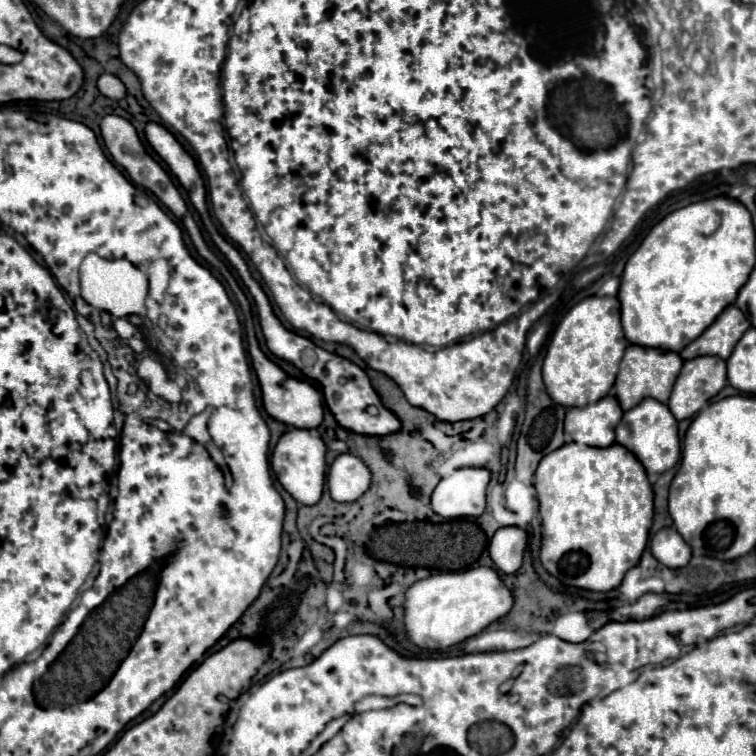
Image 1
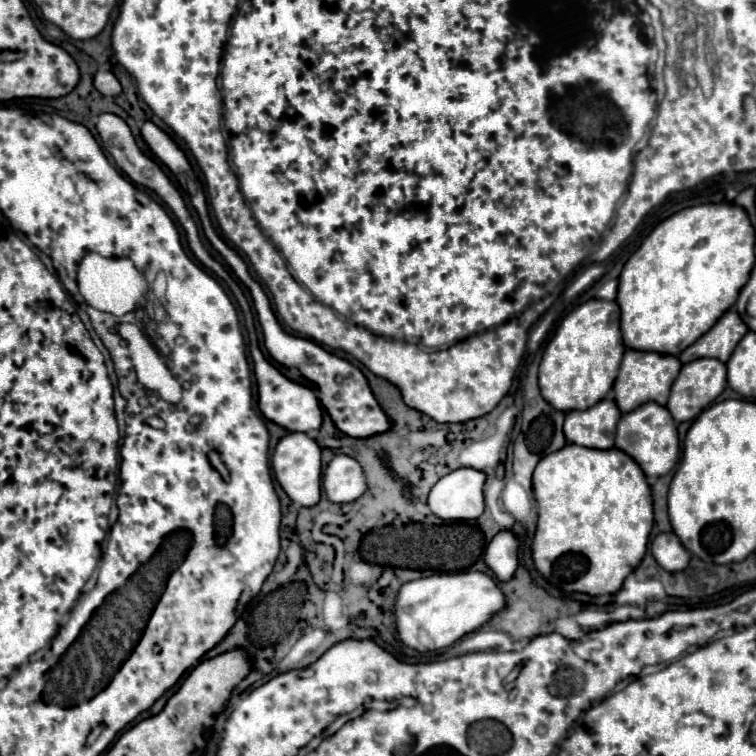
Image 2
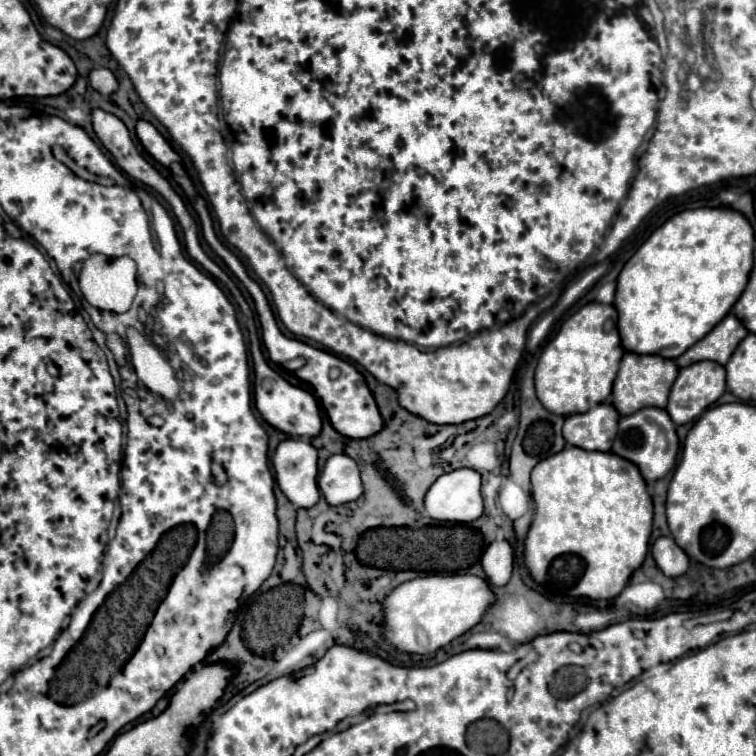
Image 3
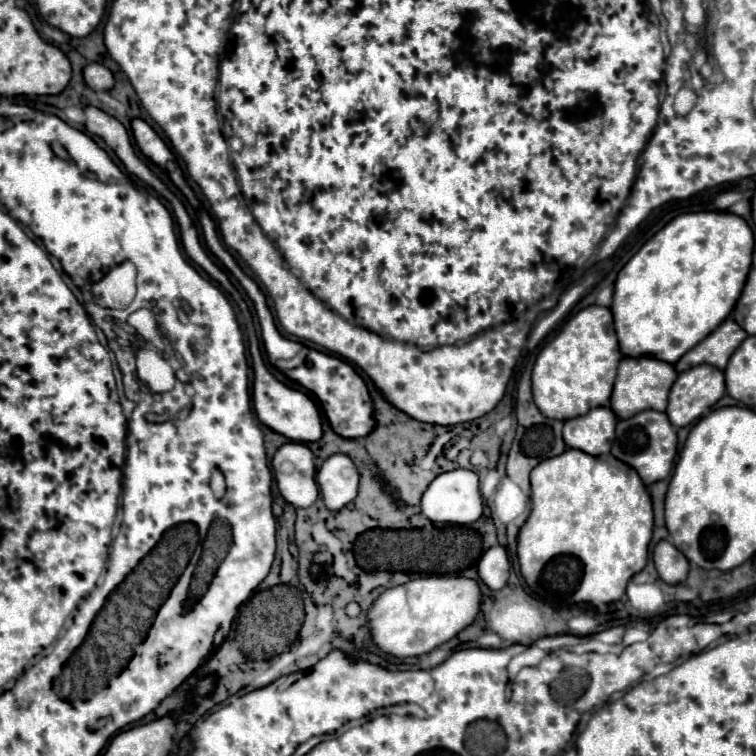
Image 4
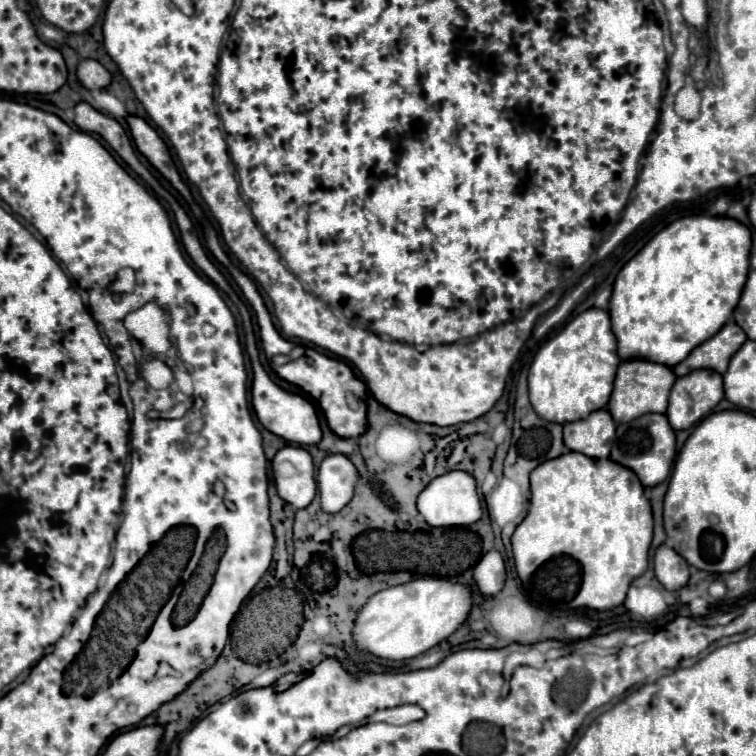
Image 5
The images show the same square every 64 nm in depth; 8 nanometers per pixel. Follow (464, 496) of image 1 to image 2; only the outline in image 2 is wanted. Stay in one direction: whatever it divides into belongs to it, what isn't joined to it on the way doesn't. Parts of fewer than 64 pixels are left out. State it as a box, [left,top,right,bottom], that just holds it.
[428,468,484,520]

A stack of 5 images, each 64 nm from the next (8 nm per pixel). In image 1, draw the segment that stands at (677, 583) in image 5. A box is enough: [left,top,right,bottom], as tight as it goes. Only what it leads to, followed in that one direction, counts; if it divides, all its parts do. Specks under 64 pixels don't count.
[650,528,692,568]

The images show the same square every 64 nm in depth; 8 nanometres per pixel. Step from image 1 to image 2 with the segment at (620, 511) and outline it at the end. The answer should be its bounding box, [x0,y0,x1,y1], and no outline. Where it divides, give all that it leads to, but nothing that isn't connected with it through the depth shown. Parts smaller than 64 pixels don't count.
[532,444,652,596]

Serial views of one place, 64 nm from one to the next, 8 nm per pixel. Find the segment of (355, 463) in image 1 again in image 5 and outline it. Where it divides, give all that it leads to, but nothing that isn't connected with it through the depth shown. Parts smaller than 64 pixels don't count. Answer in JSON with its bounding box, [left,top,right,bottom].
[316,454,358,514]

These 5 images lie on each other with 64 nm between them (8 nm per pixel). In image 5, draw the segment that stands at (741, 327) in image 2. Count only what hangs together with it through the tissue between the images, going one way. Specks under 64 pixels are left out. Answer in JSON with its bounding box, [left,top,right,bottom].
[672,320,748,376]

